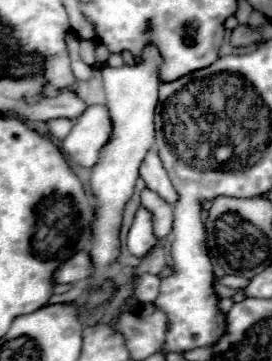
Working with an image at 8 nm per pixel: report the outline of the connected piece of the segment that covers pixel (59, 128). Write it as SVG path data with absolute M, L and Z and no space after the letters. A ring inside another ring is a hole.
M61 118L61 120L51 120L49 122L49 134L55 136L55 138L65 138L71 128L73 128L75 120L69 120L69 118Z

